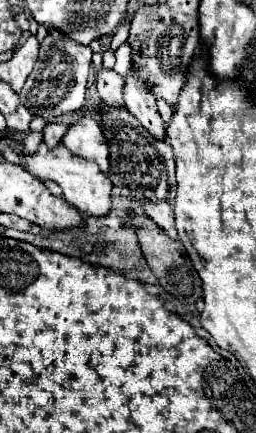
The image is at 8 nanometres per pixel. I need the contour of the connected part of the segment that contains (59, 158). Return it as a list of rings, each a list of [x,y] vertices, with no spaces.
[[[44,143],[40,145],[38,153],[34,155],[20,155],[26,169],[36,175],[38,179],[52,179],[62,187],[64,199],[78,207],[84,215],[96,215],[96,217],[106,217],[112,211],[112,181],[96,167],[92,161],[84,161],[72,153],[64,145],[58,145],[56,149],[48,149]]]

